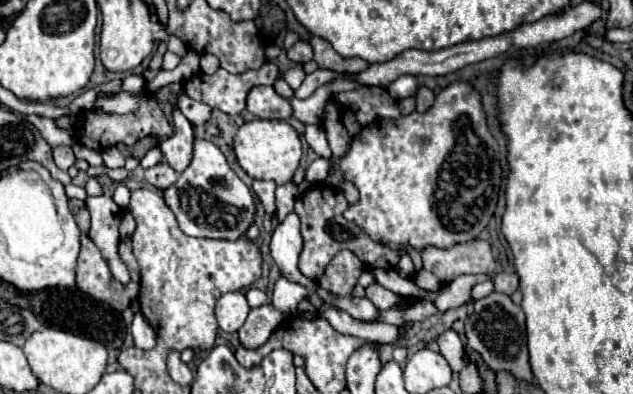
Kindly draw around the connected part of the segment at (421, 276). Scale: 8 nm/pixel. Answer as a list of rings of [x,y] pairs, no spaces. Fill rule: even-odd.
[[[419,270],[413,274],[413,282],[421,288],[421,290],[427,290],[427,292],[433,292],[433,290],[439,290],[441,288],[441,282],[437,280],[435,274],[427,272],[427,270]]]

